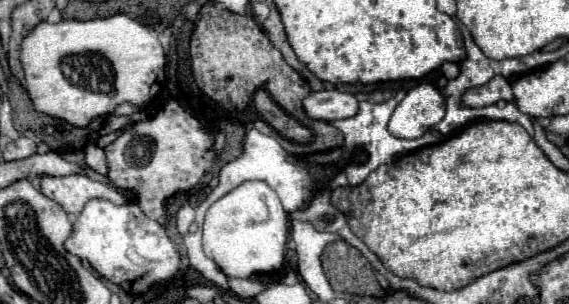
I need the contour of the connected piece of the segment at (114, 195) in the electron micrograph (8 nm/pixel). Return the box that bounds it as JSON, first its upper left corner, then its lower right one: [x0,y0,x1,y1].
[42,174,124,214]

